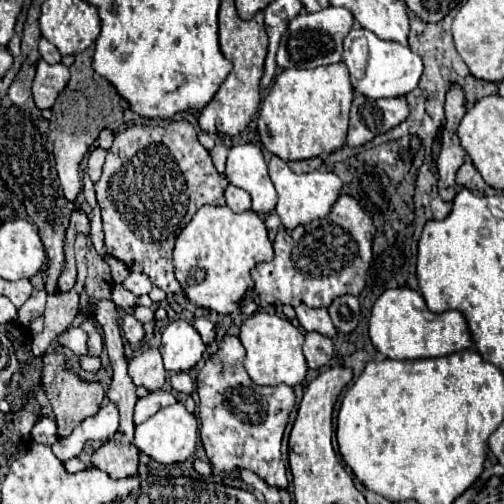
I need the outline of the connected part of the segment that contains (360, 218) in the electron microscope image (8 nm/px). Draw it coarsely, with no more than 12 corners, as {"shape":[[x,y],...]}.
{"shape":[[351,196],[279,228],[251,272],[273,306],[359,296],[375,224]]}

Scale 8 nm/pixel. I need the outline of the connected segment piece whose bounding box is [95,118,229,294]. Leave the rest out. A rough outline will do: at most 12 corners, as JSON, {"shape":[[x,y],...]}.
{"shape":[[185,118],[119,132],[95,182],[105,252],[179,294],[177,234],[225,206]]}

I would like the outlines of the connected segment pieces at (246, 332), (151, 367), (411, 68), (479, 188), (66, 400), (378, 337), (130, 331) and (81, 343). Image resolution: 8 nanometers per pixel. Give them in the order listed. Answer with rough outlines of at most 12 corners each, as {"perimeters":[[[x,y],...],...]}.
{"perimeters":[[[255,312],[239,328],[255,384],[305,380],[303,332]],[[157,348],[129,362],[135,386],[149,392],[165,382],[165,368]],[[371,30],[347,34],[353,90],[373,100],[409,94],[423,74],[407,46]],[[469,158],[457,172],[457,184],[483,194],[485,182]],[[65,354],[43,356],[43,388],[69,436],[95,416],[103,398],[99,382],[81,380]],[[411,288],[379,296],[373,346],[391,360],[473,346],[461,312],[435,314]],[[131,314],[123,318],[121,330],[129,344],[145,336],[143,324]],[[80,327],[66,331],[59,343],[77,356],[87,355],[88,336]]]}

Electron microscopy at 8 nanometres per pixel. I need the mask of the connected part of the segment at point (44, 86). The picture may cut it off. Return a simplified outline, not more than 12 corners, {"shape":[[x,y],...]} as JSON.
{"shape":[[39,60],[33,80],[37,108],[51,108],[67,82],[67,66]]}

